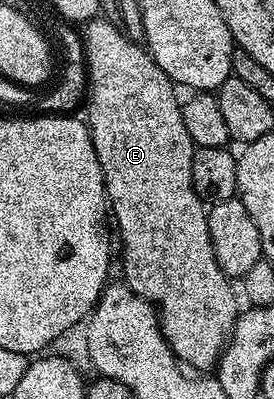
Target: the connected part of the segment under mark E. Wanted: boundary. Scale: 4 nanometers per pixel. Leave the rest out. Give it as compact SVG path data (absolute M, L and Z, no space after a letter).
M90 19L81 34L89 84L85 122L101 165L109 215L118 242L123 242L122 278L130 291L148 299L158 311L161 333L180 364L196 367L199 373L210 372L207 370L218 364L231 342L241 306L236 288L231 288L232 280L217 265L217 257L213 257L208 208L193 189L193 157L197 148L189 137L189 129L185 129L181 99L175 96L176 84L156 65L146 46L125 37L108 19Z

